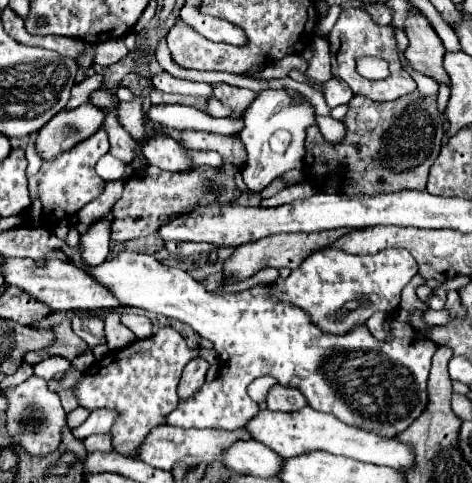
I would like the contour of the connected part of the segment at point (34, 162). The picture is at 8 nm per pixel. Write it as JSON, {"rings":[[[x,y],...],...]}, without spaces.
{"rings":[[[35,133],[31,135],[31,139],[29,139],[29,145],[27,145],[27,161],[29,161],[29,167],[27,167],[27,177],[31,177],[31,175],[35,175],[37,171],[39,171],[39,167],[41,167],[41,159],[39,159],[39,155],[35,153],[35,149],[33,149],[33,141],[35,141]]]}

